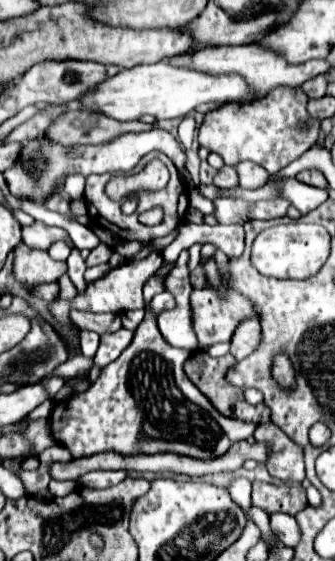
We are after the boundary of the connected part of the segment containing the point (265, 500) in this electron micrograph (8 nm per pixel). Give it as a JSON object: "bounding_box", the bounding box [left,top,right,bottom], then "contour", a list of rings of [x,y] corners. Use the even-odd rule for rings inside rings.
{"bounding_box":[251,482,307,516],"contour":[[[253,482],[251,502],[257,508],[263,508],[267,514],[285,512],[295,516],[307,506],[307,494],[301,484],[297,486],[273,486],[265,482]]]}

